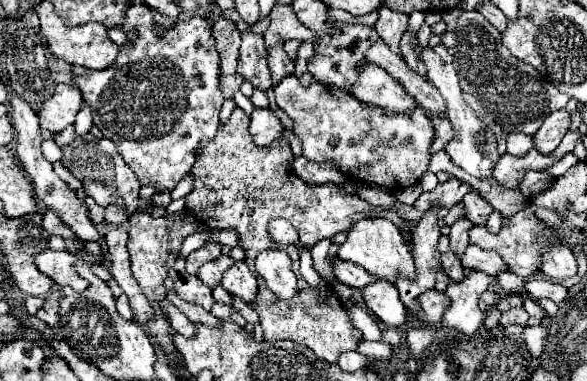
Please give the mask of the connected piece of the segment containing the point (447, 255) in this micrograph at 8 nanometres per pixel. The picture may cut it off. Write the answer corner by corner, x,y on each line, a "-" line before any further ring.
441,236
439,238
439,252
441,252
441,264
443,264
443,272
453,280
453,282
461,282
465,278
465,270
459,262
459,258
451,252
449,248
449,238

